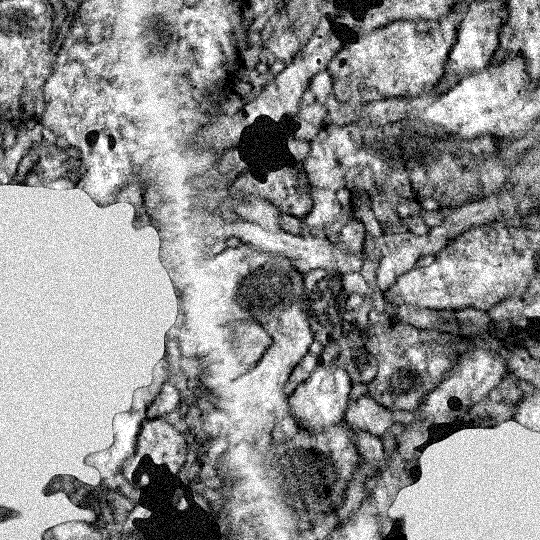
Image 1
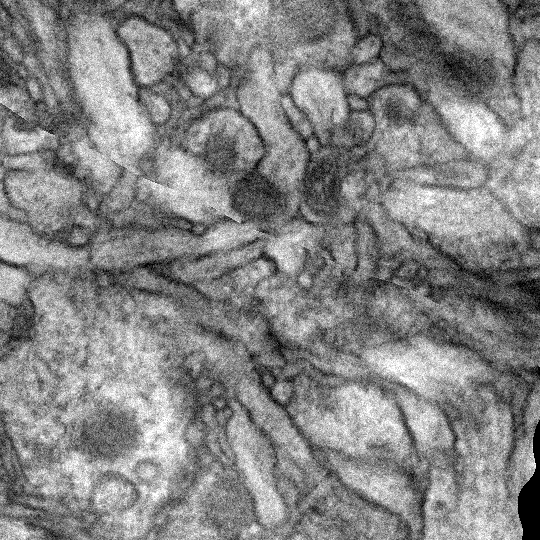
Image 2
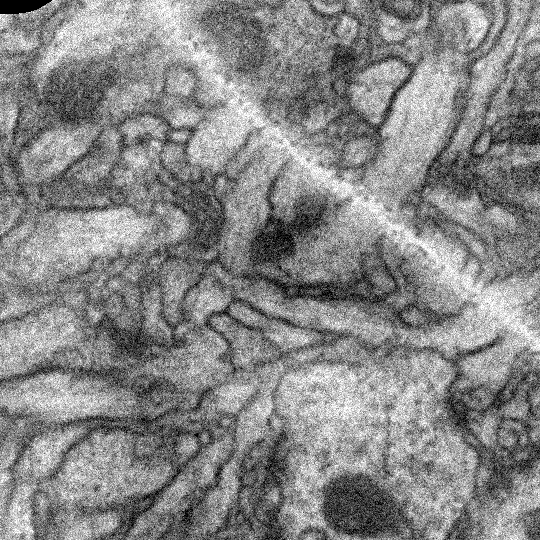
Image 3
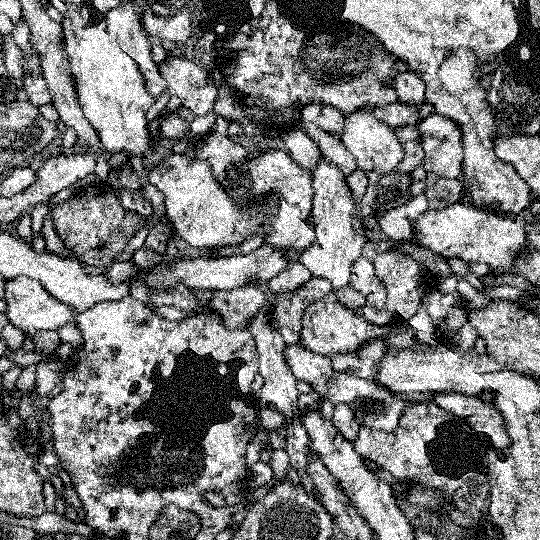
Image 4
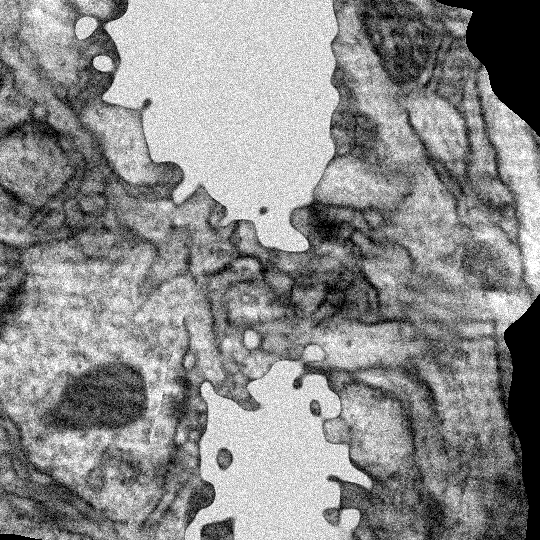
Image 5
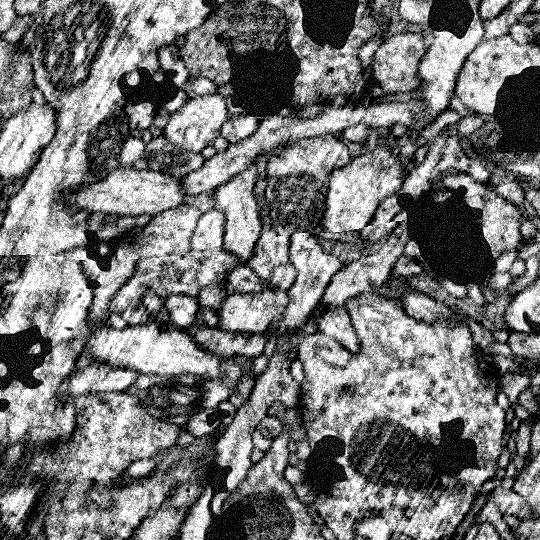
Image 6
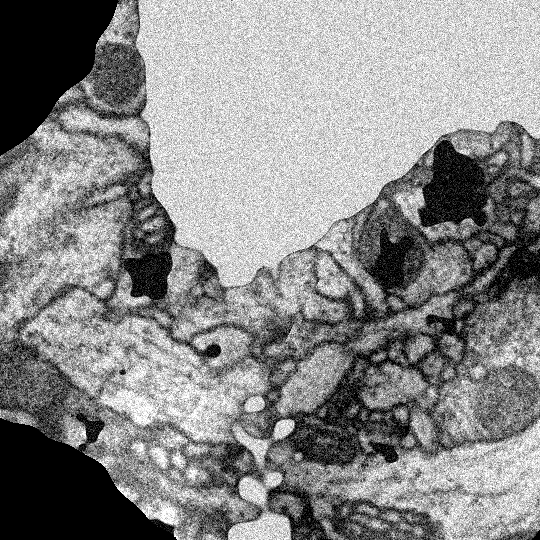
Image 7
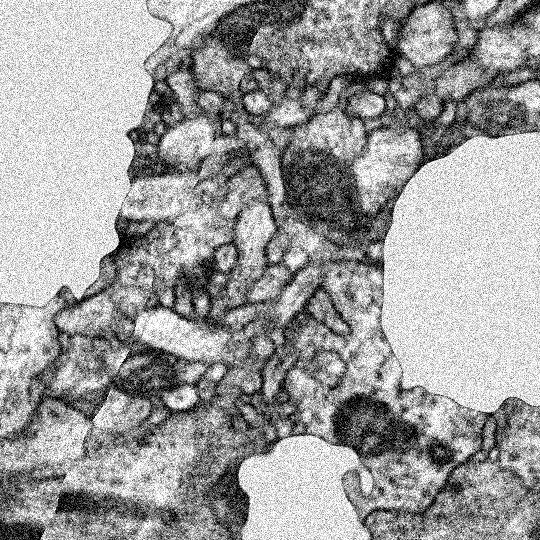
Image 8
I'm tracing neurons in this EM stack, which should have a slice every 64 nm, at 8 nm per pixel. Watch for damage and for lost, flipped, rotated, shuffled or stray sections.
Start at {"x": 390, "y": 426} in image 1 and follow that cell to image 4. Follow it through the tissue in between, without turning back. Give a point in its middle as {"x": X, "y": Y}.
{"x": 396, "y": 114}

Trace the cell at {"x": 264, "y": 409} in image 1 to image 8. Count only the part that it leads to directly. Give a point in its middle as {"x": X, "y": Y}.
{"x": 256, "y": 227}

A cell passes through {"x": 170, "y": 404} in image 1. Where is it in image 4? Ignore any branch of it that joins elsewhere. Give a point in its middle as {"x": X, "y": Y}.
{"x": 171, "y": 126}

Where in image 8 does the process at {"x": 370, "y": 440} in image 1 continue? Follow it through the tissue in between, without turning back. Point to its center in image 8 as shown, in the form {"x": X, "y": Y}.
{"x": 187, "y": 91}

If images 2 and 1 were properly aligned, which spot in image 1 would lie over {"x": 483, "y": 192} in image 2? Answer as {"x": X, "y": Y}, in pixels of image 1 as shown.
{"x": 488, "y": 305}

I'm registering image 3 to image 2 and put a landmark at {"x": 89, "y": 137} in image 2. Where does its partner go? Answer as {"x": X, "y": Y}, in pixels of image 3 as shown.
{"x": 422, "y": 185}

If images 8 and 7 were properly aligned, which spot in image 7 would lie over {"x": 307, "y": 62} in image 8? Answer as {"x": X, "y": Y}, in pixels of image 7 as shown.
{"x": 480, "y": 332}

